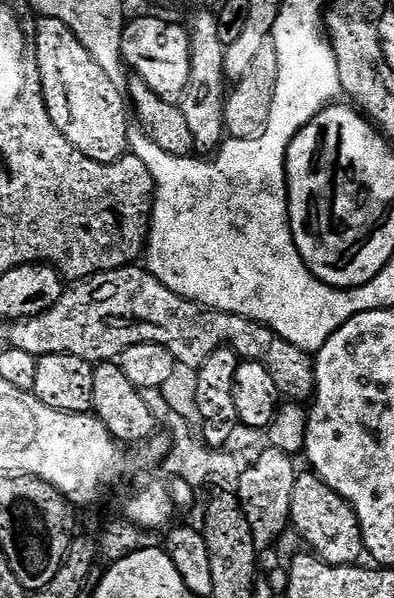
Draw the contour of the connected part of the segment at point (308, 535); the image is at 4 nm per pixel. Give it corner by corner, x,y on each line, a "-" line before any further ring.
312,471
298,472
295,487
291,487
291,529
299,534
306,546
329,565
352,565
353,545
361,545
361,528
355,511
338,495
317,478

